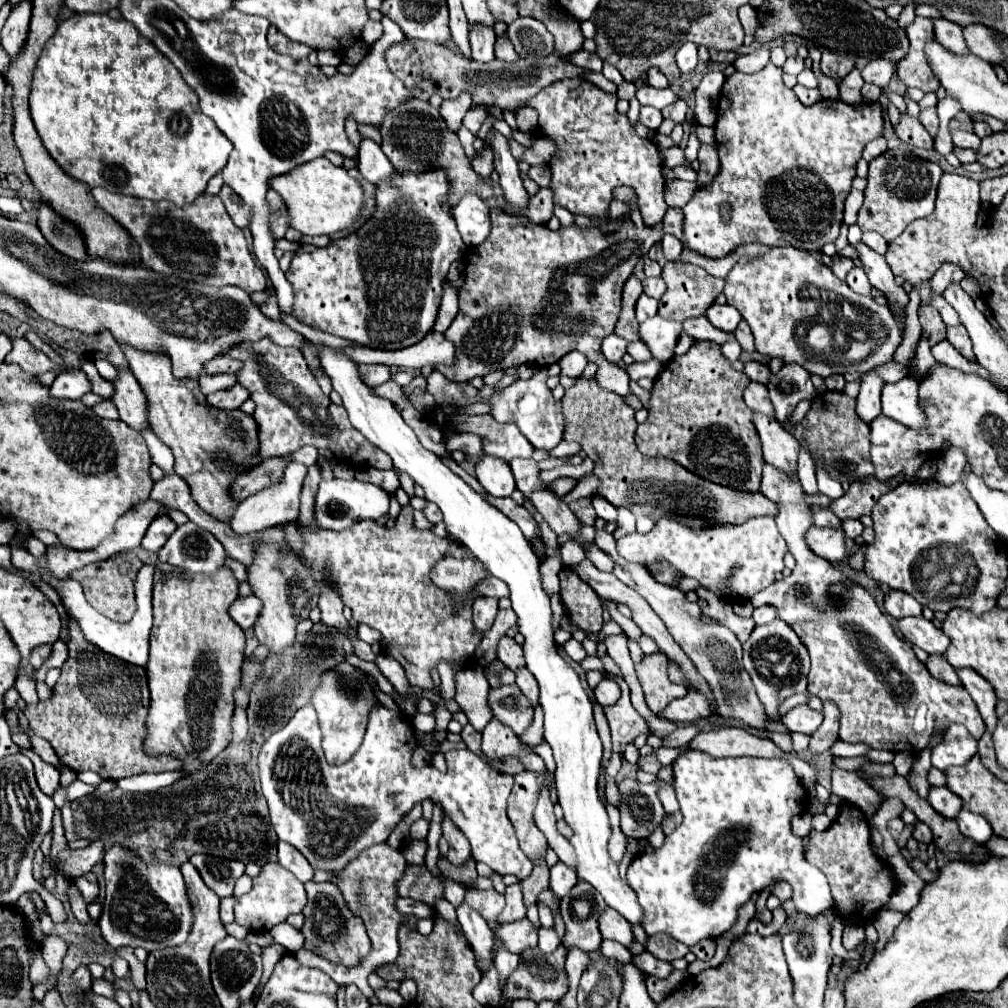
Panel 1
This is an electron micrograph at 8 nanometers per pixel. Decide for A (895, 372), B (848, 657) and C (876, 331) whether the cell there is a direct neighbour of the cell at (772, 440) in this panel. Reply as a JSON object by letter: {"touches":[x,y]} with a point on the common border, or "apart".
{"A":"apart","B":{"touches":[779,468]},"C":"apart"}

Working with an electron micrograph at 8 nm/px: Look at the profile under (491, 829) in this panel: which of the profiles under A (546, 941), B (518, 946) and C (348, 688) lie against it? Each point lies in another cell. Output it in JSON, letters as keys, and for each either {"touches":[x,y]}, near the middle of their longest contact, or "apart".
{"A":"apart","B":"apart","C":{"touches":[322,735]}}

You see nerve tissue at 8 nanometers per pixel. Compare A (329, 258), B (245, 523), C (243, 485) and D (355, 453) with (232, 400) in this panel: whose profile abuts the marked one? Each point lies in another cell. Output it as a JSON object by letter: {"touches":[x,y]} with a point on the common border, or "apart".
{"A":"apart","B":"apart","C":"apart","D":{"touches":[245,388]}}

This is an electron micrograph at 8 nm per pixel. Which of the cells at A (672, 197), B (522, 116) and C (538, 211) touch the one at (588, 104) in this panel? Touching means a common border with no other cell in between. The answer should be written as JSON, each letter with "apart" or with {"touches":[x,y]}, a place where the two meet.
{"A":{"touches":[664,195]},"B":{"touches":[537,114]},"C":{"touches":[553,194]}}

